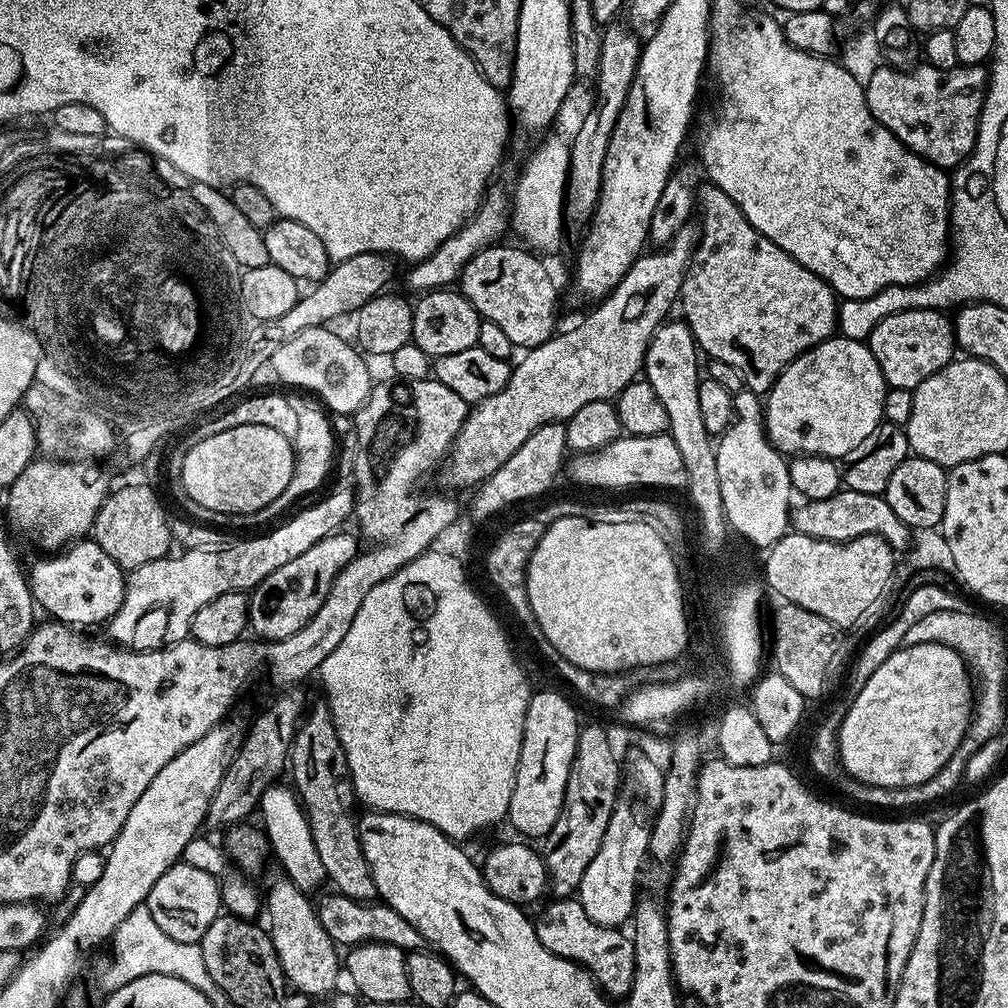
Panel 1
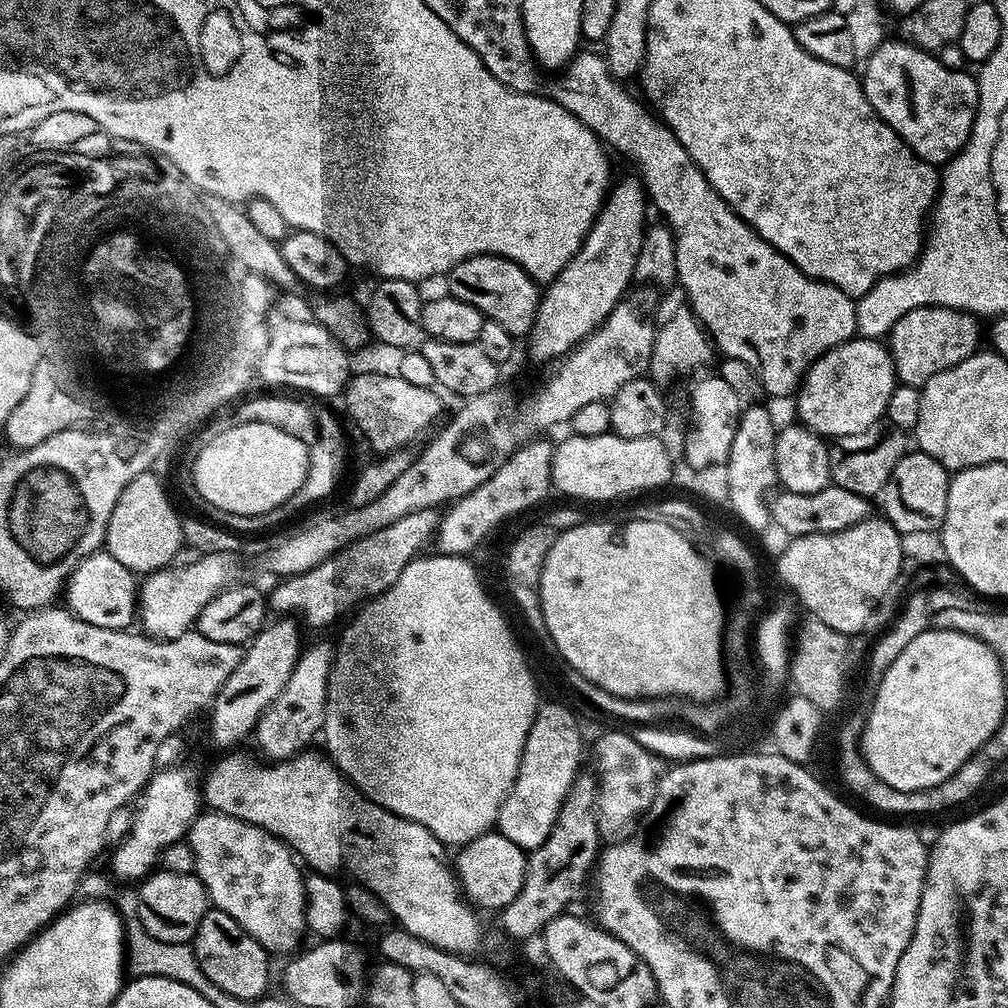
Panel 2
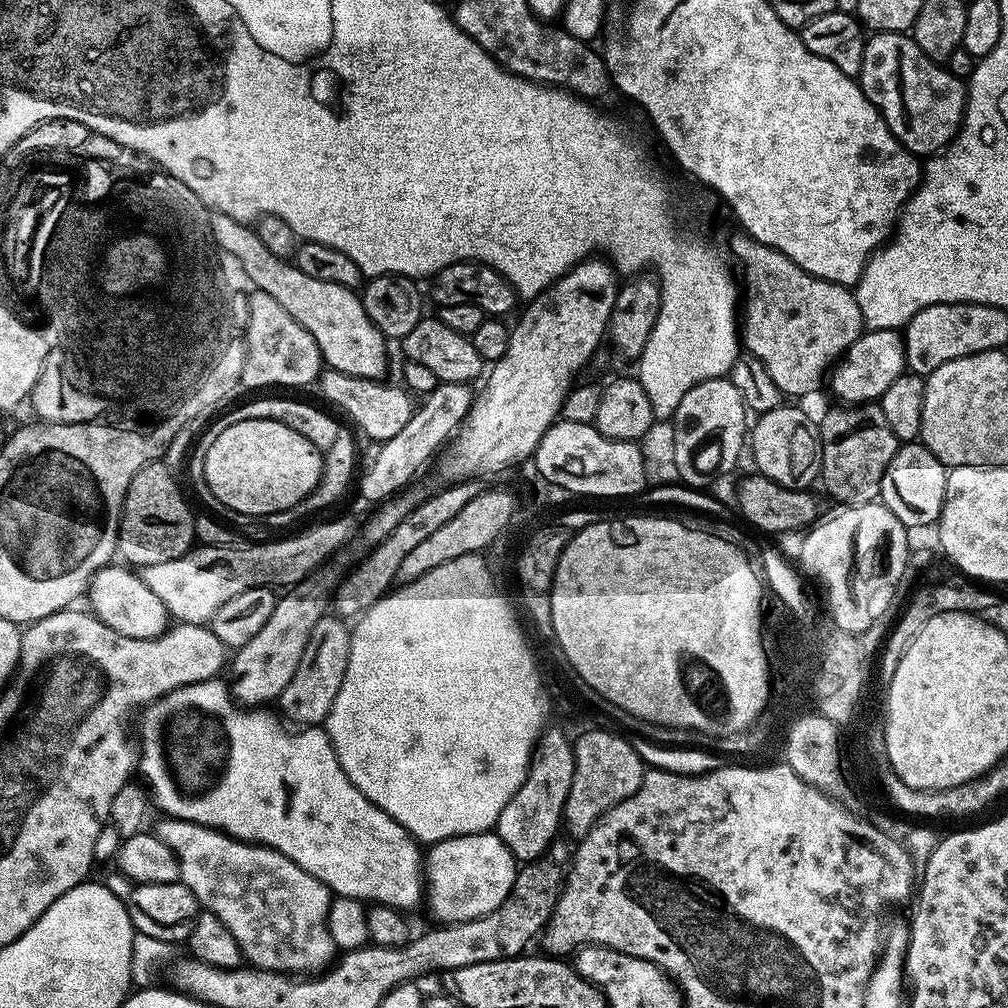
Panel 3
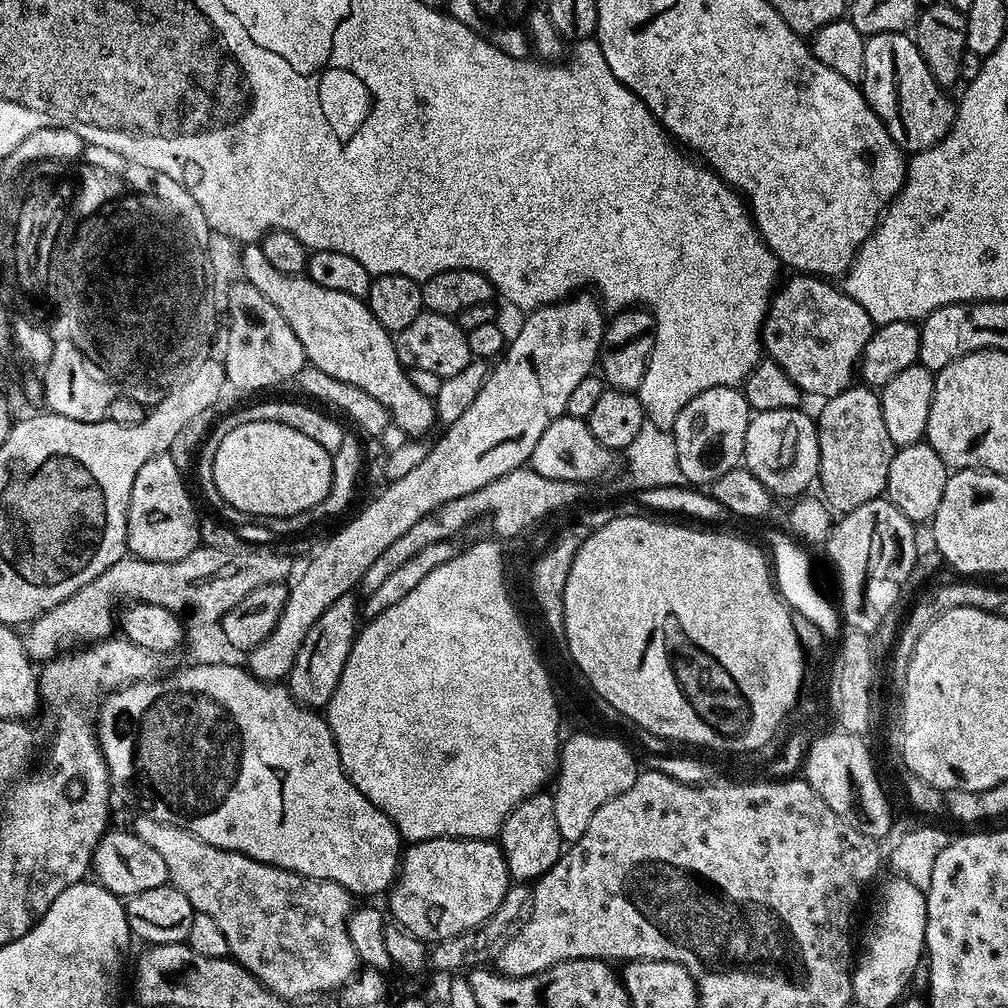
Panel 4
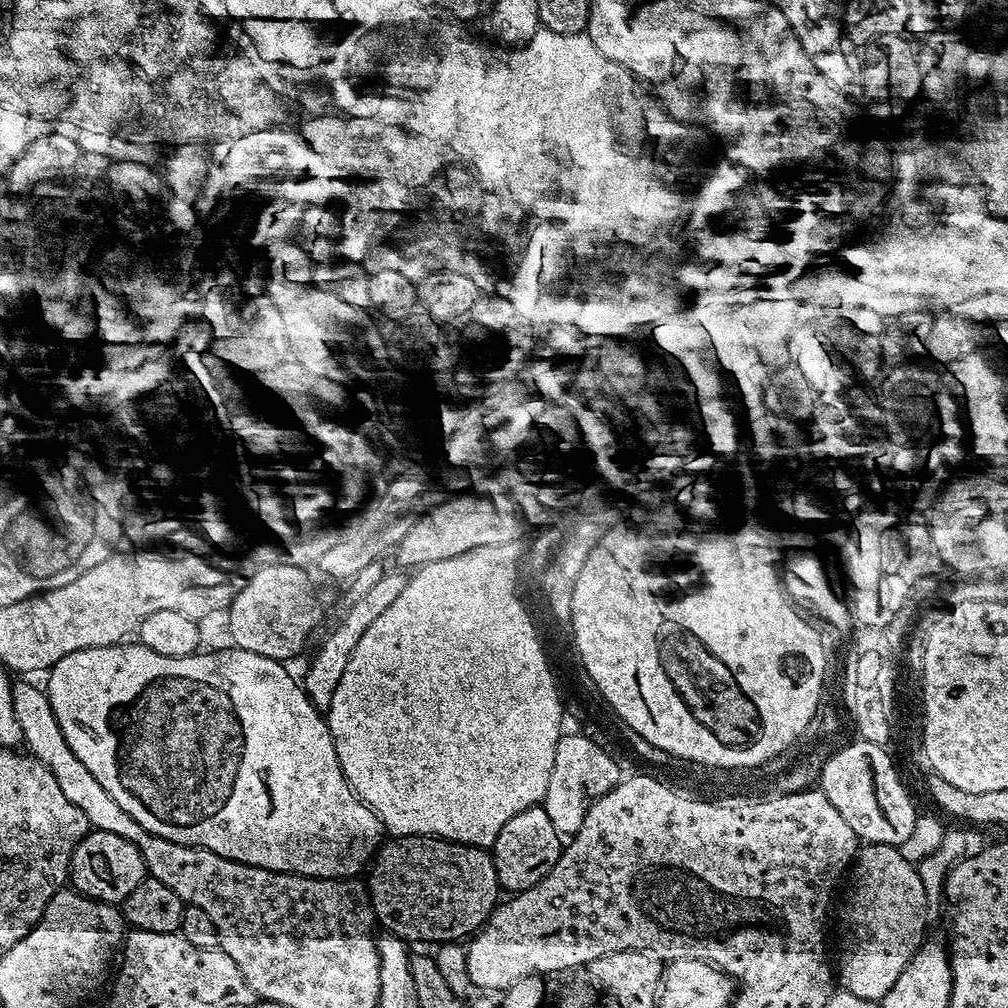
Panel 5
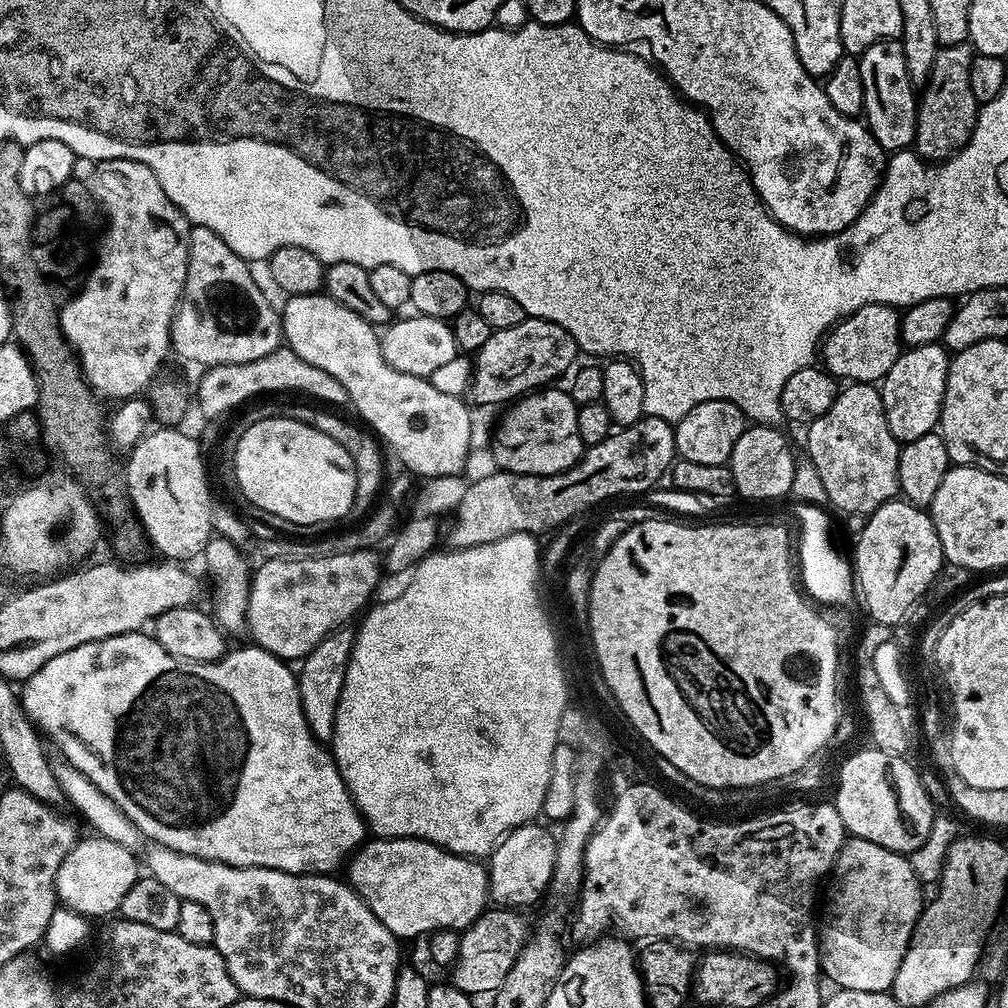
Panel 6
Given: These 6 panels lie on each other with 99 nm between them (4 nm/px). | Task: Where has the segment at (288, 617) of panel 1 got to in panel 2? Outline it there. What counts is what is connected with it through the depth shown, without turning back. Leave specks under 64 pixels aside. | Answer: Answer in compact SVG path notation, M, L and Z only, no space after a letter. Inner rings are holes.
M435 508L414 510L414 514L406 514L406 518L390 522L390 526L385 526L383 530L374 530L374 534L346 546L341 552L335 552L326 558L326 562L297 576L281 579L277 583L280 585L272 593L267 593L267 607L271 611L273 608L281 617L299 618L312 628L324 628L334 623L343 612L351 613L369 598L378 597L394 586L409 562L425 551L424 543L435 537L441 519L441 513Z

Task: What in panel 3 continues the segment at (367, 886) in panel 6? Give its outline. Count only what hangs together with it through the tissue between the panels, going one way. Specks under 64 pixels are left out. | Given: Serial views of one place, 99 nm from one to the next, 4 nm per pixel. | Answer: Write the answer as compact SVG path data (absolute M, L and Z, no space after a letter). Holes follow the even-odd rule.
M489 830L439 840L423 853L422 871L428 912L436 919L433 921L457 924L482 918L482 914L490 914L506 902L516 881L518 861L506 842Z

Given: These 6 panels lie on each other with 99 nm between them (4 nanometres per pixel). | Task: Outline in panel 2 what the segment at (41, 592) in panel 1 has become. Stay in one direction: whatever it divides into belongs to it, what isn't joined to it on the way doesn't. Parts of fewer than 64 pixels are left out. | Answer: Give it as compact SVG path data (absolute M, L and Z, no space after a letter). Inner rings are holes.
M101 550L90 554L81 562L68 577L66 585L66 596L68 601L66 607L69 612L74 613L82 622L90 622L90 626L102 626L103 628L127 629L128 624L137 619L138 616L138 580L132 571L122 566L117 558L112 557L107 550Z

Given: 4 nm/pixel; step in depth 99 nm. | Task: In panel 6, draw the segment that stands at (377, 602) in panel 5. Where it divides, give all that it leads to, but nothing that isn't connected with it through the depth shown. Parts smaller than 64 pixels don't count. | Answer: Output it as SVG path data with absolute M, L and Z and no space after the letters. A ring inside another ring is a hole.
M351 627L335 628L329 636L322 638L322 642L318 642L318 646L314 646L314 650L310 650L310 654L298 664L296 681L300 691L302 714L306 714L306 726L310 726L310 730L321 742L331 741L334 734L338 702L342 694L348 663L352 657L353 639L354 632Z

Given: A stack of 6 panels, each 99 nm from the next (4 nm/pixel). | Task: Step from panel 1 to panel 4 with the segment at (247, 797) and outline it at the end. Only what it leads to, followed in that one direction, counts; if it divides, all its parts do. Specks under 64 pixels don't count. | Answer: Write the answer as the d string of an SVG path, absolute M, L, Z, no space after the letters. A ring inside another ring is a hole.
M349 594L338 598L338 602L330 602L326 610L322 610L322 618L310 626L310 634L306 634L306 642L302 642L302 650L298 650L298 658L294 658L294 666L286 677L286 687L305 708L313 710L327 709L330 698L338 686L338 678L342 678L342 670L346 666L346 658L352 649L352 643L358 635L358 600Z

